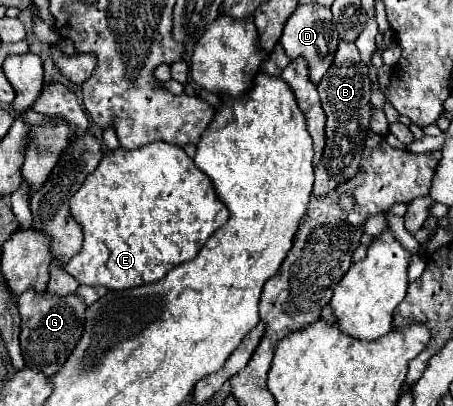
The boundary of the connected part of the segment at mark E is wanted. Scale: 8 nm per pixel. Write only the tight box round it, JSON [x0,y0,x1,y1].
[65,141,229,289]

